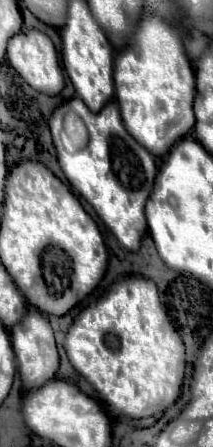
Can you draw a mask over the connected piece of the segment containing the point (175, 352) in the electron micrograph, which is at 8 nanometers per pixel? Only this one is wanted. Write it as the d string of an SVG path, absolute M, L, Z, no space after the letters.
M123 277L105 297L101 297L95 305L83 309L67 331L65 351L71 365L97 389L103 403L111 411L117 411L125 417L143 419L157 415L171 407L179 397L185 371L185 347L173 323L169 321L165 307L159 301L157 285L149 279Z

